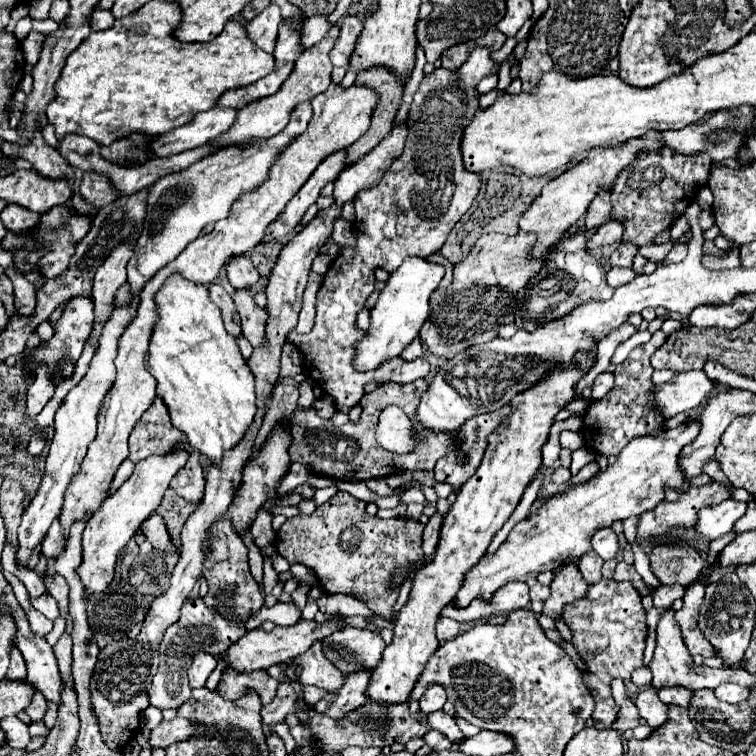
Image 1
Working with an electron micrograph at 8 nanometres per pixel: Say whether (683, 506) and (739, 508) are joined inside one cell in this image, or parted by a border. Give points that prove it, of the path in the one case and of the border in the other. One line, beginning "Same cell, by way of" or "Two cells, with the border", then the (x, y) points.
Two cells, with the border (694, 526), (697, 523), (698, 513), (703, 508), (720, 504), (731, 498)

